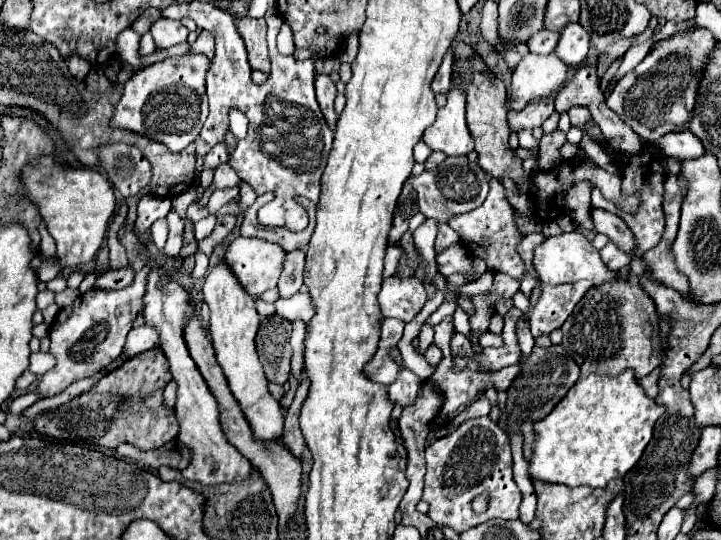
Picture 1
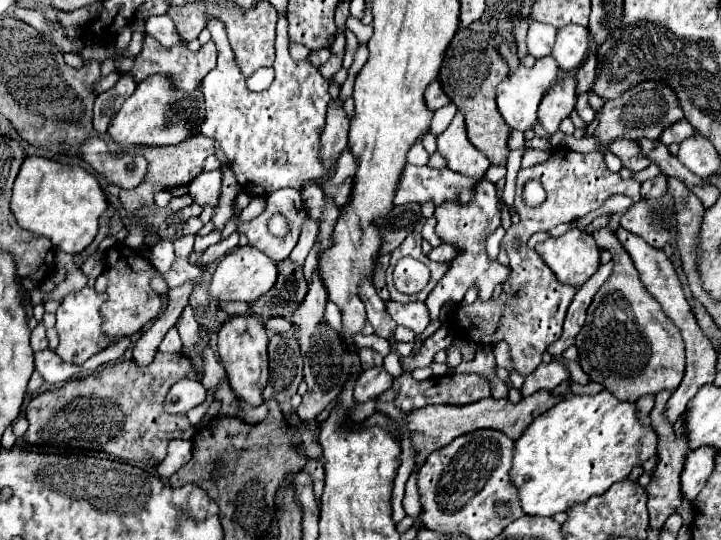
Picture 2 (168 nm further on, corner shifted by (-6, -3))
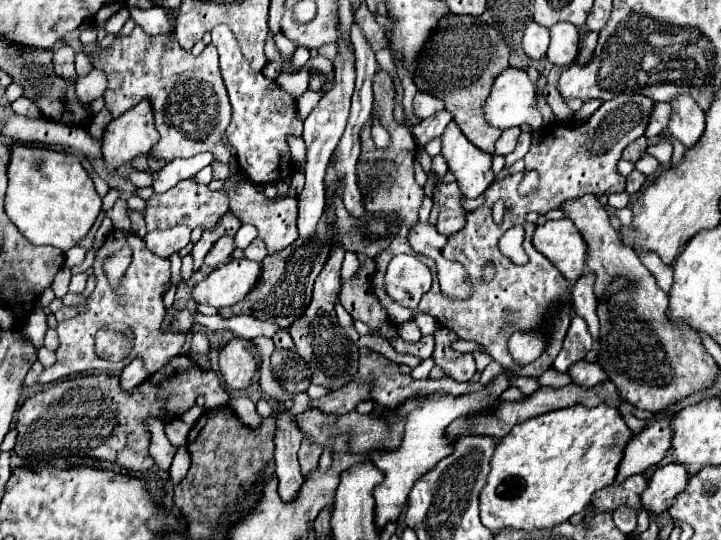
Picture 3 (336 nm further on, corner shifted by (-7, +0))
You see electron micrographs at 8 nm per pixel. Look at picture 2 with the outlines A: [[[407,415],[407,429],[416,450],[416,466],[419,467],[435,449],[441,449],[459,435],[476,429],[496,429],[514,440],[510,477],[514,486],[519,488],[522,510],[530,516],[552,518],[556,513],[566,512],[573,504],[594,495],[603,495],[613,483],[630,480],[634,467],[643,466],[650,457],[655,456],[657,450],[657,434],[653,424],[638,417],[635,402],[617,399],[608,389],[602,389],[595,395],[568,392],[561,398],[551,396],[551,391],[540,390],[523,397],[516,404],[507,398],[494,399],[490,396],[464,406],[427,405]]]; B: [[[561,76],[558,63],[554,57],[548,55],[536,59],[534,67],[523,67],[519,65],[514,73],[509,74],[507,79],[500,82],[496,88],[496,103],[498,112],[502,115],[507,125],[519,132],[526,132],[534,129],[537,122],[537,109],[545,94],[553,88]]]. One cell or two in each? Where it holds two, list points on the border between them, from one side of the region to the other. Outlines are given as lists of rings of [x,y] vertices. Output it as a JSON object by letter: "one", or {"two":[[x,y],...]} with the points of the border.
{"A":{"two":[[561,398],[545,411],[538,414],[514,441]]},"B":"one"}

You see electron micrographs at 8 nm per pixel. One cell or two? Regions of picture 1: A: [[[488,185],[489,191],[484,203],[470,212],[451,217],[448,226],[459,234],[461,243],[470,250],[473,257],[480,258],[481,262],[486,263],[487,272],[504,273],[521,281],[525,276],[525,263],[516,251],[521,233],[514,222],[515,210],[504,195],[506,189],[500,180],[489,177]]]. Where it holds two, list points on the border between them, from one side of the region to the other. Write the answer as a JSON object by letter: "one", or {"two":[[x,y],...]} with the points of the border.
{"A":"one"}

